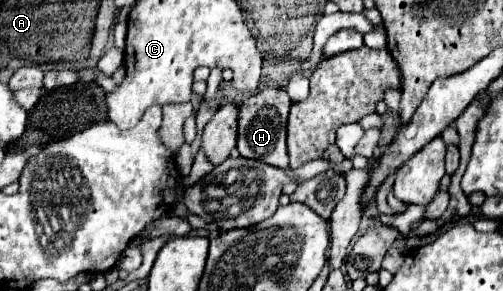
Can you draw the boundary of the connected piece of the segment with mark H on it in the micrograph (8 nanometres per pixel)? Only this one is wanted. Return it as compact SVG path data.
M264 88L254 96L248 96L240 104L238 120L238 152L244 158L254 158L276 168L288 168L286 152L286 120L292 102L284 88Z

